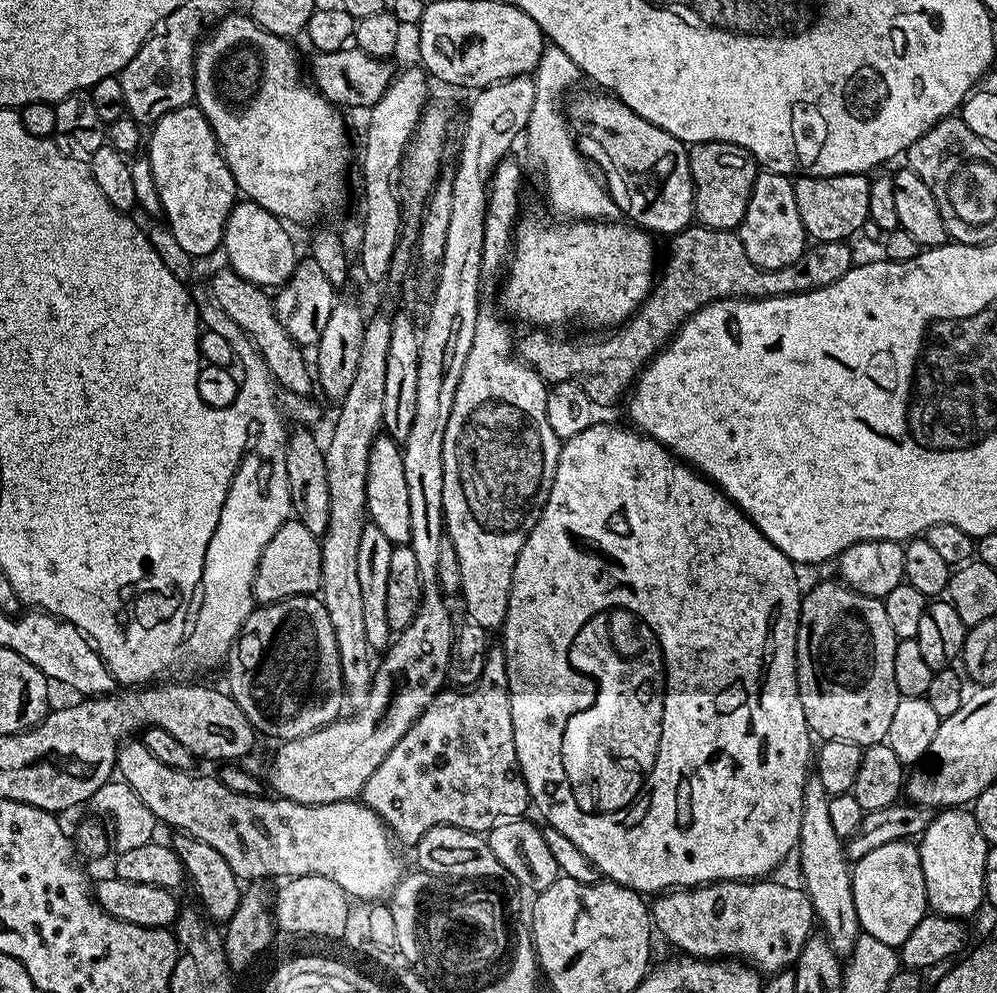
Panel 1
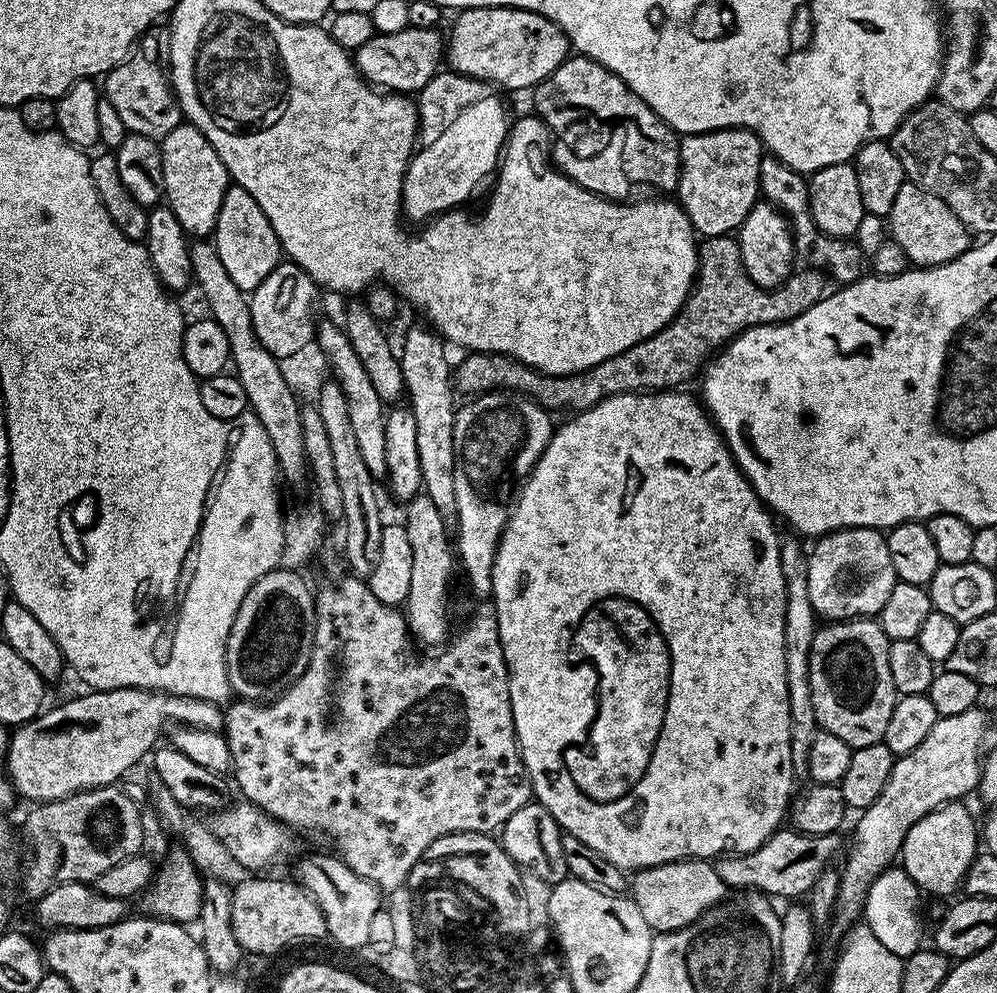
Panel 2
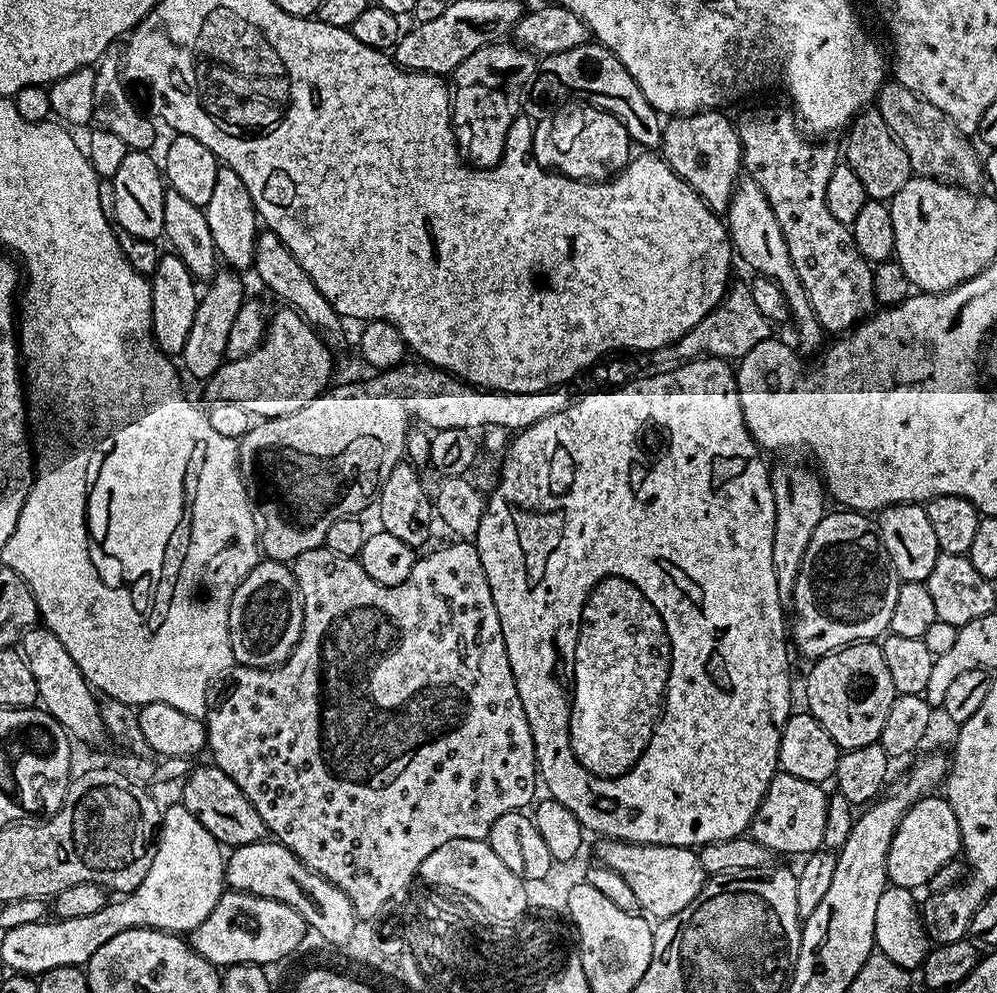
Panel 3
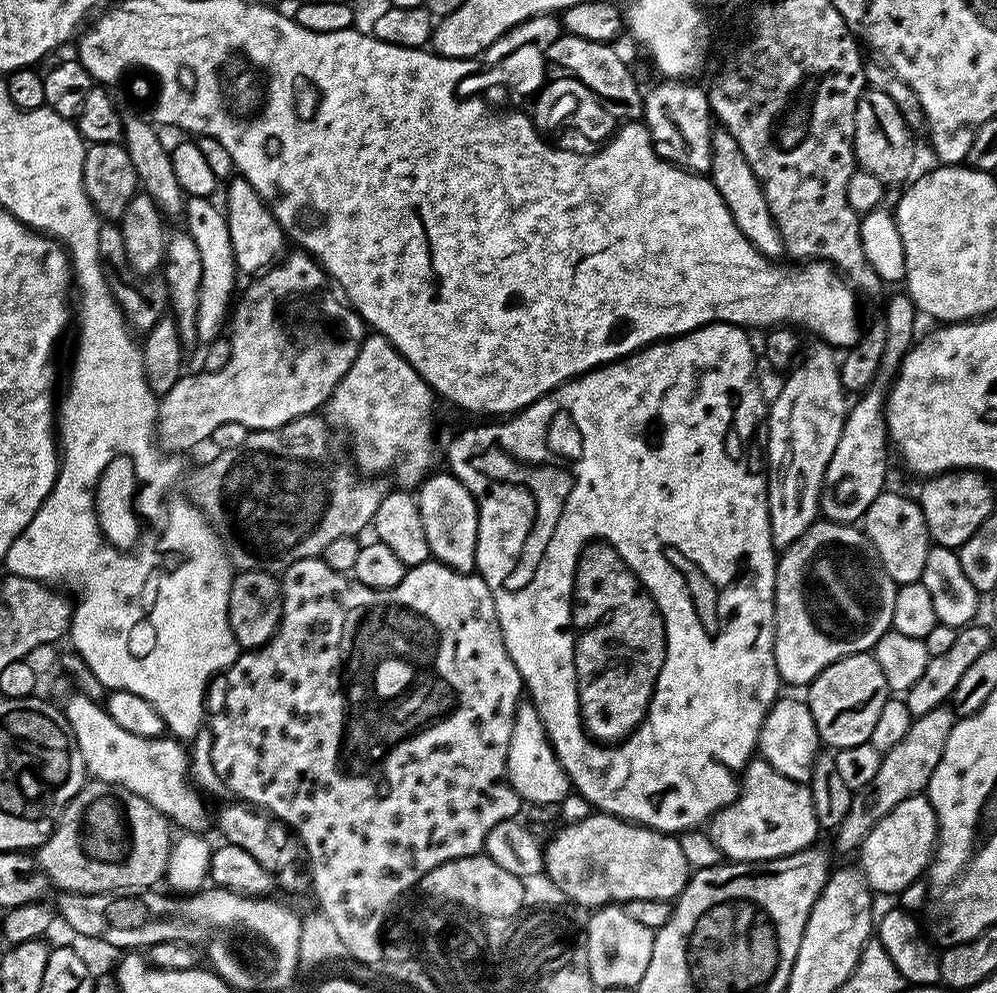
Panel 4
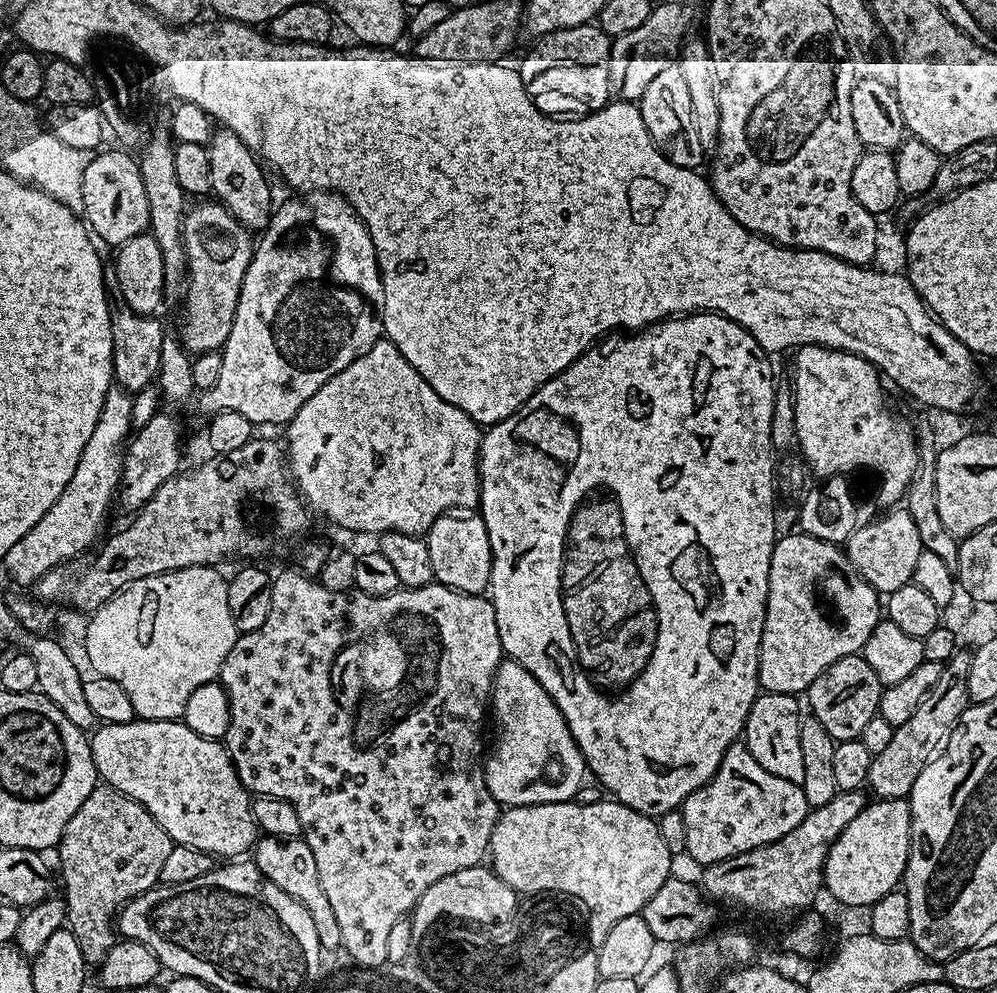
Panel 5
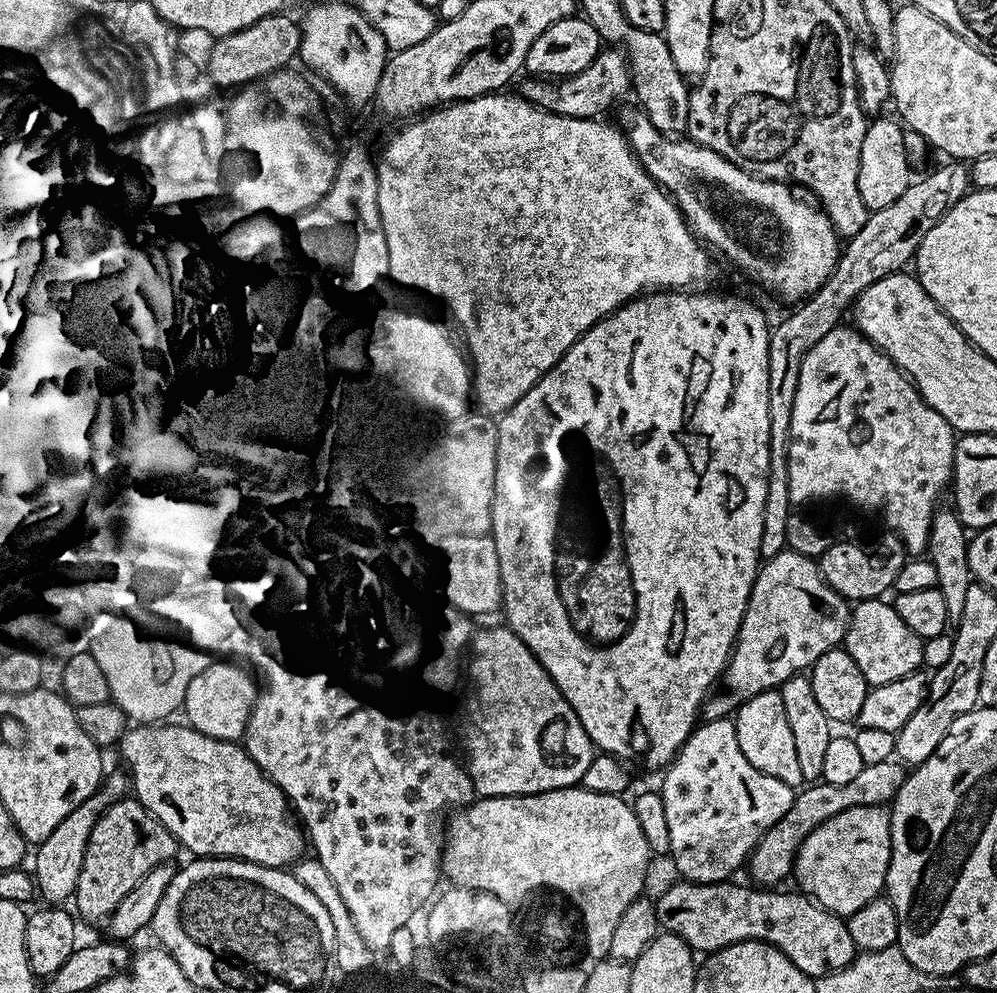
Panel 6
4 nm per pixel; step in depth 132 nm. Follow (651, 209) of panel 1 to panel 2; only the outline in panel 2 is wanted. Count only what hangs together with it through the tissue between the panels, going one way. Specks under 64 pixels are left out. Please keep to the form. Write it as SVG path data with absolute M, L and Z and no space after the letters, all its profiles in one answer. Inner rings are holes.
M579 54L569 55L561 62L558 70L550 74L536 85L531 93L536 103L535 115L539 116L549 129L556 134L564 134L571 124L579 120L593 120L596 124L617 124L624 131L618 151L620 154L620 169L624 177L633 185L645 184L648 188L661 188L661 193L668 194L680 182L680 140L677 133L663 120L656 111L618 74L606 70L596 60Z

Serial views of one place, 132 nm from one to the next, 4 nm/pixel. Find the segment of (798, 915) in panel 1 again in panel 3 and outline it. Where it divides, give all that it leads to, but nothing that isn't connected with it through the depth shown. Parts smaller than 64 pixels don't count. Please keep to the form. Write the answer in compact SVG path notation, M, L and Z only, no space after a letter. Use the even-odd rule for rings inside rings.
M609 839L601 844L604 845L598 848L599 863L626 878L641 909L649 917L656 916L657 921L665 920L678 914L678 910L686 910L686 906L698 898L706 874L700 865L699 855L693 849L665 844L628 844L624 840Z

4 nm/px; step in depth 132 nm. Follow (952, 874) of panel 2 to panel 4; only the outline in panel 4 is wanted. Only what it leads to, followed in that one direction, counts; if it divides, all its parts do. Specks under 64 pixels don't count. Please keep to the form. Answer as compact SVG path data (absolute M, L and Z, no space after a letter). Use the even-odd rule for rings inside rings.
M927 795L911 796L906 802L898 802L870 834L858 849L858 867L864 874L864 881L873 890L893 888L899 890L910 886L910 882L921 879L932 862L936 850L936 811Z

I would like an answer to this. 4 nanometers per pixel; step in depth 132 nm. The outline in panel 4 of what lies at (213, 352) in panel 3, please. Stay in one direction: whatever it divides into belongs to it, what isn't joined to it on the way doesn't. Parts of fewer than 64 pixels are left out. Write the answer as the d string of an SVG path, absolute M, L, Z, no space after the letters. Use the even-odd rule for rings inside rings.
M188 196L185 199L183 217L185 231L188 231L198 247L202 260L202 286L199 287L198 317L195 322L196 339L204 346L211 344L221 337L222 326L227 323L232 301L236 292L236 276L238 269L234 262L233 246L230 241L227 217L212 203L209 197Z

